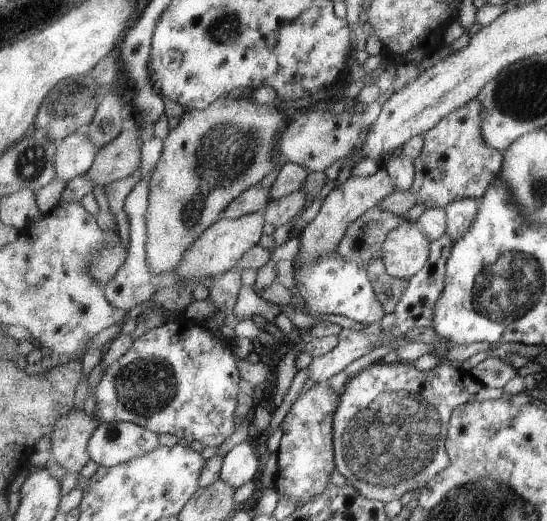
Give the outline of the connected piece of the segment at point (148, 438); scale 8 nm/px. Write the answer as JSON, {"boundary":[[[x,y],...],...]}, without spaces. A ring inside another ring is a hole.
{"boundary":[[[130,422],[100,423],[89,440],[89,454],[101,467],[114,467],[157,450],[161,436]]]}

